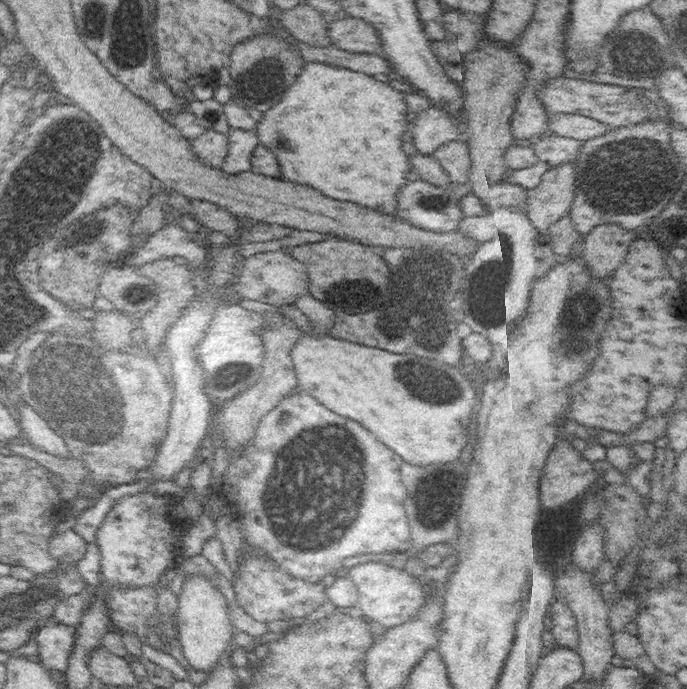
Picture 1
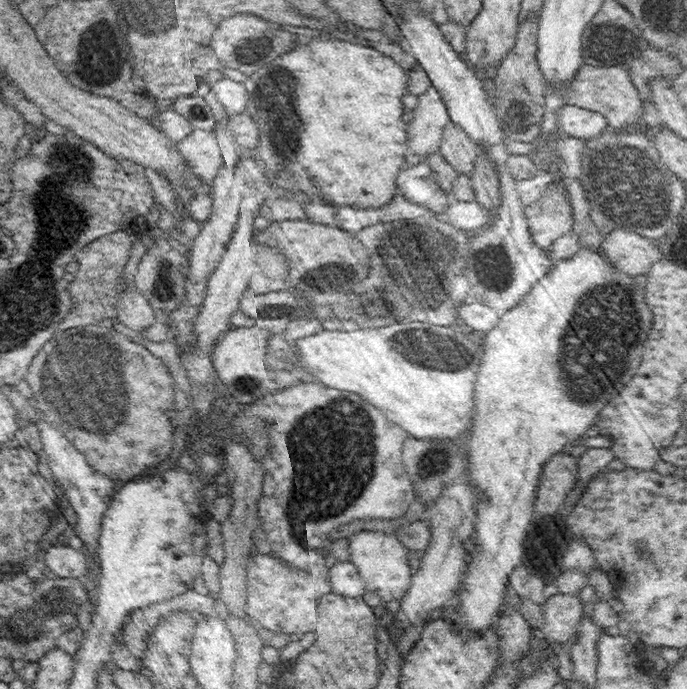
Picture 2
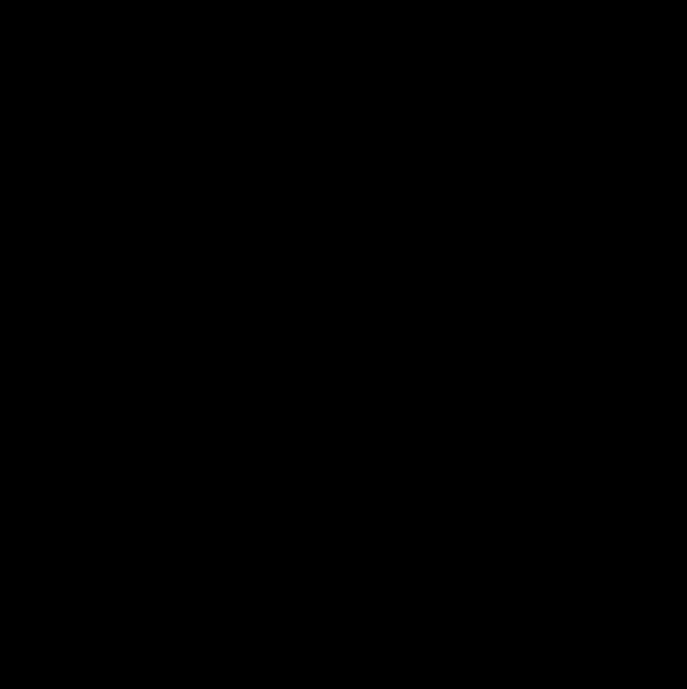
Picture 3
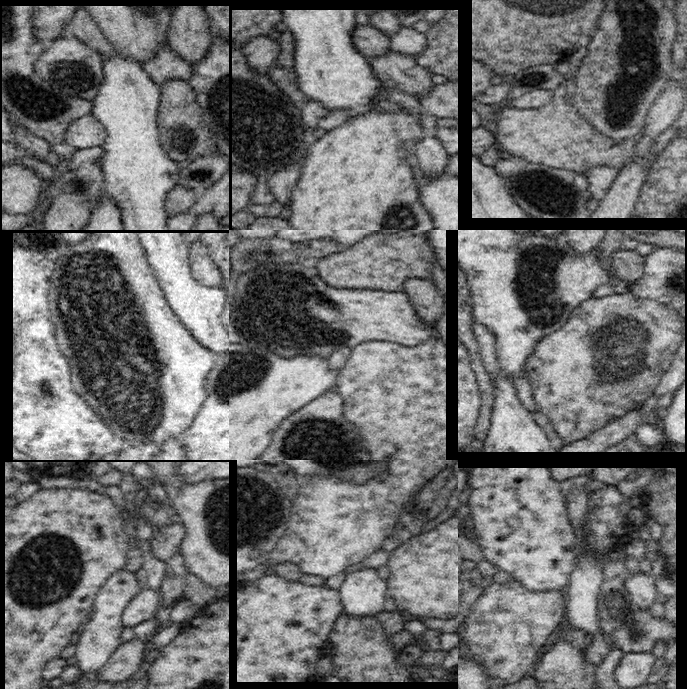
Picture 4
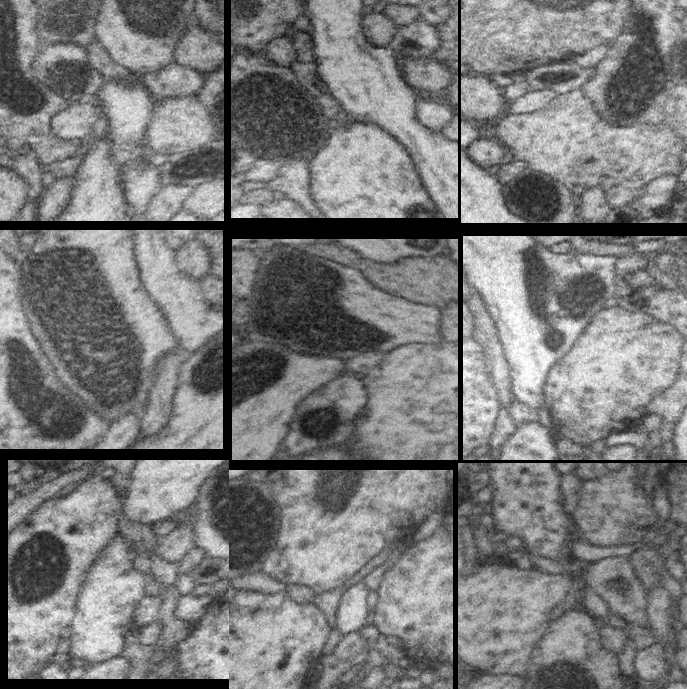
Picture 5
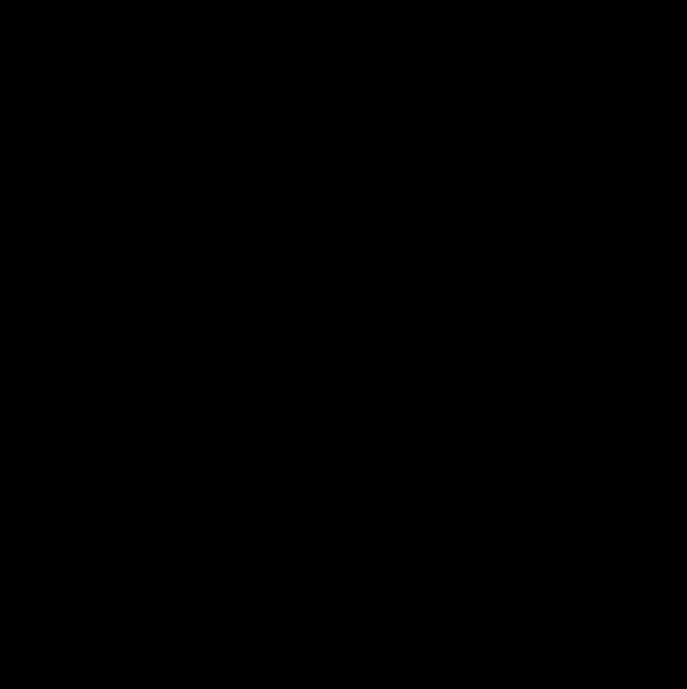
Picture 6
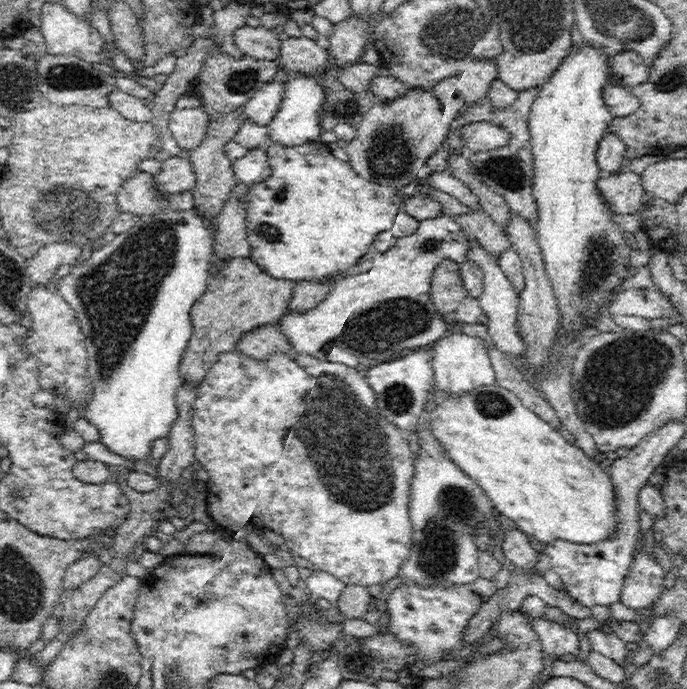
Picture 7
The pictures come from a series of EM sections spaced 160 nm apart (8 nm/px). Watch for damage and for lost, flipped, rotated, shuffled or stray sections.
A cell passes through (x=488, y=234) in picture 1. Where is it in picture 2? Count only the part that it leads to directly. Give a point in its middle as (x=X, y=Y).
(x=468, y=215)

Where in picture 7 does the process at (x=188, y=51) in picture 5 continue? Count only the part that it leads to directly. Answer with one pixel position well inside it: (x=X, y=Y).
(x=471, y=78)

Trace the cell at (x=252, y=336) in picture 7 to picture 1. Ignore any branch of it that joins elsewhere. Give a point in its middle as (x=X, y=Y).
(x=275, y=278)

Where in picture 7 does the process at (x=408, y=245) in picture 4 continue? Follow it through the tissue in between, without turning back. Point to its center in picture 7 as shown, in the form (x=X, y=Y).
(x=241, y=297)

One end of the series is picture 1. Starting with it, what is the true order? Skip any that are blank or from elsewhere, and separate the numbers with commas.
1, 2, 4, 5, 7

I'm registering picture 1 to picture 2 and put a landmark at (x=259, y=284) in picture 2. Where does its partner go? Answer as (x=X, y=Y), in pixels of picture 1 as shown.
(x=269, y=298)

